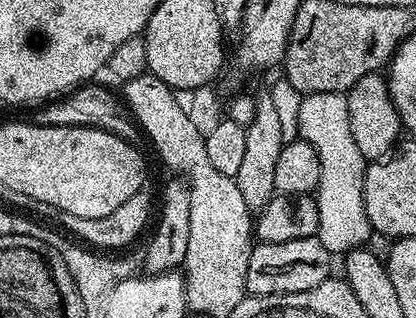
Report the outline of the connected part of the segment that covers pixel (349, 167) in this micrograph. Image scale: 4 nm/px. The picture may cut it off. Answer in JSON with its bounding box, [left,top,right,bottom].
[297,92,373,254]

